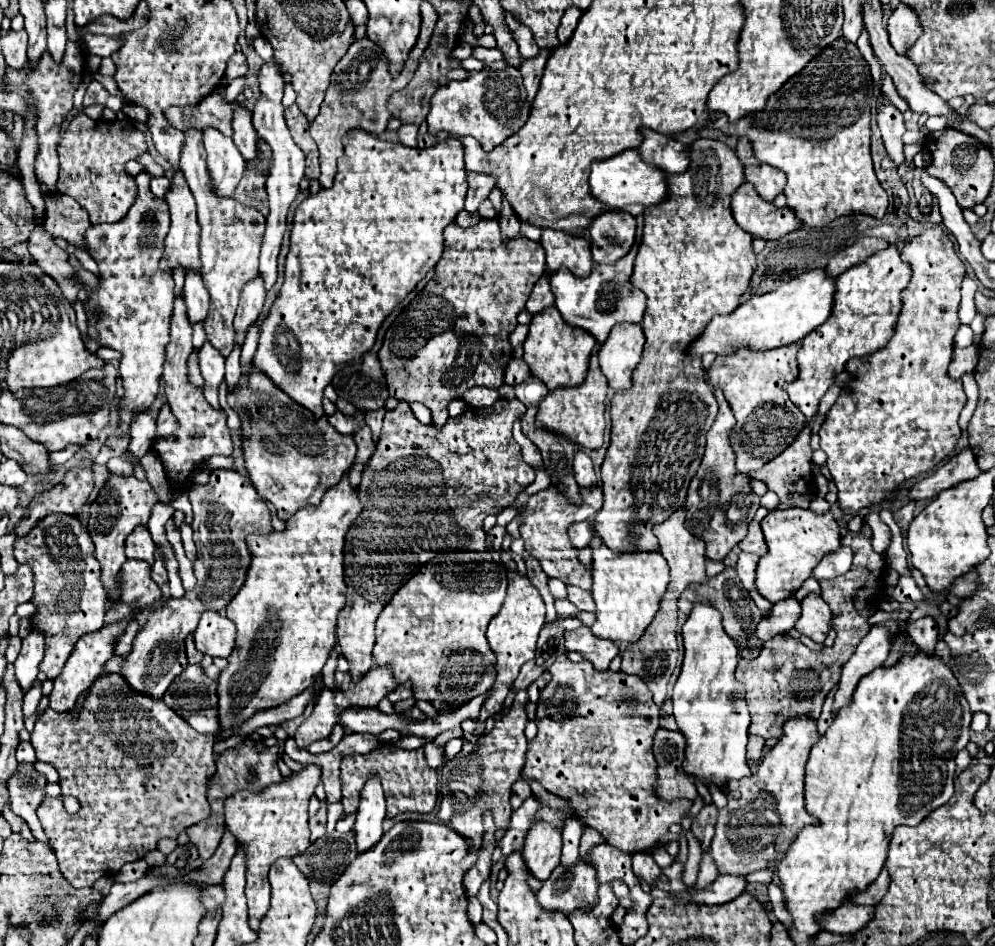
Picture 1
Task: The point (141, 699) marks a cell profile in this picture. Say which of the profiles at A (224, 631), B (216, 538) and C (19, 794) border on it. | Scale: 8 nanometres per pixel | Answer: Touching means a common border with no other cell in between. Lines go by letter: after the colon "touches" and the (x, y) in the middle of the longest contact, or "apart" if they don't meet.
A: apart
B: touches (138, 690)
C: touches (41, 823)

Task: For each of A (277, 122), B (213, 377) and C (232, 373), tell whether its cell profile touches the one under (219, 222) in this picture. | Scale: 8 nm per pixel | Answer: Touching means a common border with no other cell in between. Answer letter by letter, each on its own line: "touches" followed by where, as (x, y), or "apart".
A: touches (260, 245)
B: touches (215, 347)
C: touches (230, 351)

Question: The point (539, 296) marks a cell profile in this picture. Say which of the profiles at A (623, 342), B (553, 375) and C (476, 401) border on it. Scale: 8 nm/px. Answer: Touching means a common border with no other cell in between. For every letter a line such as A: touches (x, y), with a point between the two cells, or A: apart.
A: apart
B: touches (543, 309)
C: apart

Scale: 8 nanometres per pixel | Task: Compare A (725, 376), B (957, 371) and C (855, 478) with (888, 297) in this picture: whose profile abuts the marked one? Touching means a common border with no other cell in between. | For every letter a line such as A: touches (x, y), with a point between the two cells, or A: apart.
A: touches (791, 382)
B: apart
C: touches (897, 314)

